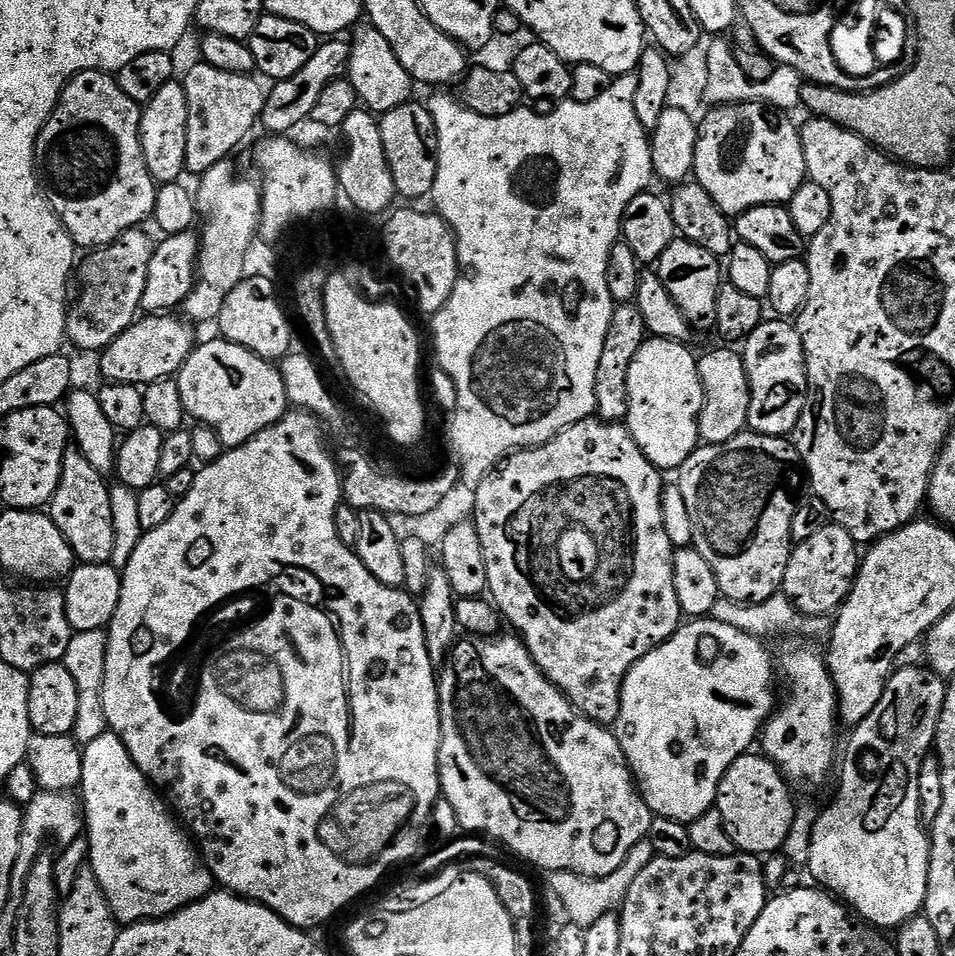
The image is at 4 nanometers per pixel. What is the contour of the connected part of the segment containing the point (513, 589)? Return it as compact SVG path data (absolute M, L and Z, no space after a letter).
M589 418L579 420L574 426L565 428L563 432L559 432L550 442L540 444L536 448L517 450L511 453L503 463L493 468L486 478L482 478L480 485L475 488L476 509L474 513L474 523L478 530L478 538L482 538L482 558L486 558L486 578L488 579L487 595L490 597L491 603L507 623L508 620L512 623L511 631L524 641L525 646L527 646L530 650L530 654L534 658L534 662L544 671L548 681L554 686L558 686L558 690L572 703L576 711L581 712L581 714L588 717L588 719L605 726L612 726L616 723L616 719L620 713L622 686L624 685L624 678L628 675L628 672L646 654L650 654L650 650L654 650L659 644L664 644L671 638L677 628L681 627L682 624L682 613L678 606L678 594L674 594L674 549L670 538L666 534L666 526L662 522L662 498L664 497L666 481L660 476L663 476L661 469L655 468L642 454L638 442L634 442L634 438L623 423L608 424L599 418Z

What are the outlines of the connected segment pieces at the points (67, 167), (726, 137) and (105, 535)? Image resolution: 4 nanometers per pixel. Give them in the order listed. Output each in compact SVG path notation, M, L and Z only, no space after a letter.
M80 72L64 88L56 109L36 143L36 174L44 197L58 214L64 229L77 249L105 248L126 230L141 227L152 215L157 183L153 180L142 154L140 141L141 105L135 104L122 90L119 79L107 72Z
M763 103L726 104L713 107L696 133L695 183L701 184L714 198L714 202L729 218L742 215L746 210L767 204L787 205L789 200L806 182L808 163L800 141L800 128L792 125L783 111L777 111Z
M75 450L64 453L58 490L50 505L52 521L81 564L106 564L114 554L114 518L110 514L109 481Z

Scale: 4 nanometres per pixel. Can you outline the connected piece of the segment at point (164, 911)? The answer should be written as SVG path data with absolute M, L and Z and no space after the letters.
M109 730L102 734L102 738L94 738L94 742L83 745L82 751L84 761L78 792L84 808L87 863L94 878L98 878L98 886L113 916L121 925L127 926L139 924L141 920L160 920L183 908L199 905L214 891L212 871L204 864L189 833L182 827L164 797L144 777L142 770L138 770L122 738Z

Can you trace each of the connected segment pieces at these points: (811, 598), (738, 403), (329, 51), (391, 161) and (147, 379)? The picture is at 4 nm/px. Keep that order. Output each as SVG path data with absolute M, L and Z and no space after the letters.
M829 522L822 530L818 530L818 534L799 541L793 547L786 566L782 593L802 616L827 616L835 613L850 594L861 559L854 538L850 538L842 526Z
M719 346L699 357L700 381L704 387L704 405L700 415L700 438L704 444L725 444L748 428L750 382L743 355L728 346Z
M332 38L323 41L316 49L315 54L313 54L309 60L306 62L306 66L298 72L298 74L292 76L289 80L277 81L269 92L265 95L263 110L260 111L259 125L267 129L266 132L271 135L285 135L291 133L290 130L294 129L296 126L300 125L304 120L305 122L311 117L314 110L315 103L318 102L318 97L322 94L326 86L330 82L341 80L347 75L348 64L349 64L349 54L351 52L351 45L338 38Z
M409 102L398 106L394 110L383 113L379 117L380 129L382 130L382 146L386 150L386 162L390 166L390 174L394 178L397 197L403 198L408 202L420 202L423 198L431 197L432 187L438 174L438 134L434 126L434 118L428 113L427 107L423 103Z
M148 314L118 334L118 338L114 338L114 342L110 342L110 346L98 356L100 372L105 376L103 379L114 384L147 386L175 377L198 343L196 332L192 329L195 327L187 319L177 316Z

